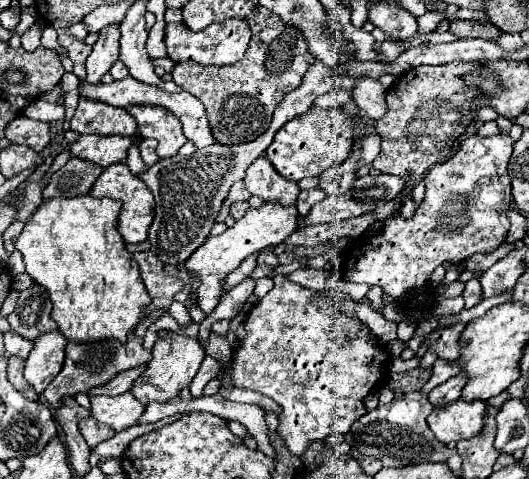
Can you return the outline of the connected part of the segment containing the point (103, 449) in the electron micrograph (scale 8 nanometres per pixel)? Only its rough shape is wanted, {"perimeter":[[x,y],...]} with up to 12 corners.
{"perimeter":[[177,413],[154,424],[138,424],[98,444],[102,458],[120,458],[136,437],[179,420]]}

